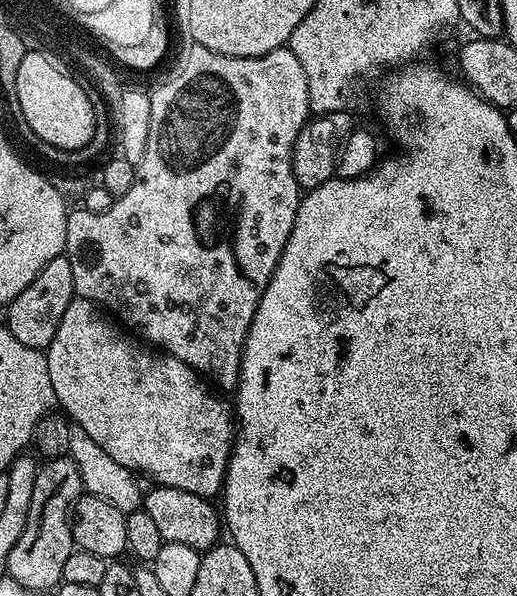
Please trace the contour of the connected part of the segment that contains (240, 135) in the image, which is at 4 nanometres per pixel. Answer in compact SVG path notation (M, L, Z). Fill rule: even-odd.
M188 42L185 45L176 60L172 77L162 81L156 89L151 89L150 138L146 138L146 154L142 154L142 162L136 165L134 186L130 186L126 194L115 197L110 210L102 214L87 212L83 206L77 207L77 212L76 209L69 211L64 250L70 262L70 270L74 273L76 296L86 298L101 309L109 308L117 316L115 319L125 329L133 328L128 330L135 333L141 341L178 358L201 377L209 381L217 380L222 387L232 390L240 380L242 350L246 334L250 330L250 322L254 318L254 310L258 310L258 302L282 258L282 250L290 238L290 230L294 230L294 218L298 218L302 189L294 178L292 151L298 134L310 119L306 74L302 70L302 62L294 58L287 46L275 48L261 56L227 56L214 50L206 50L206 46L201 44Z

